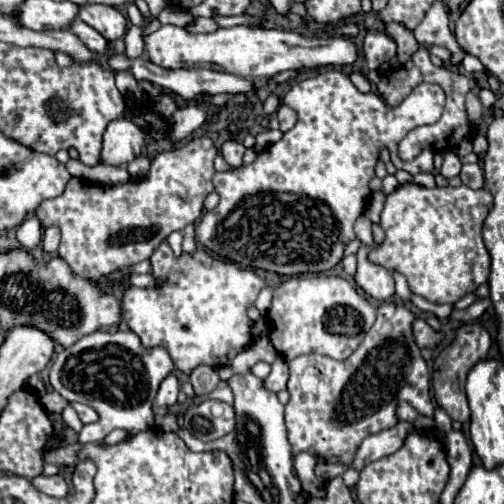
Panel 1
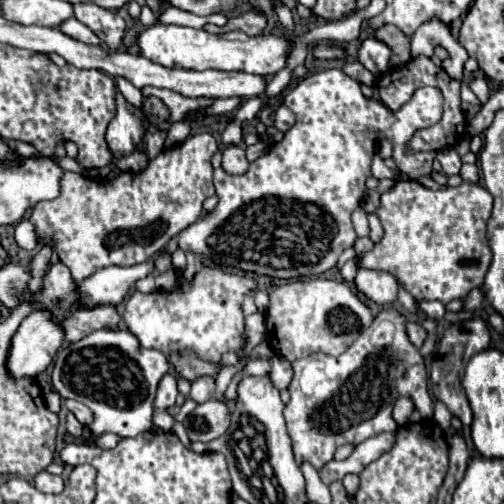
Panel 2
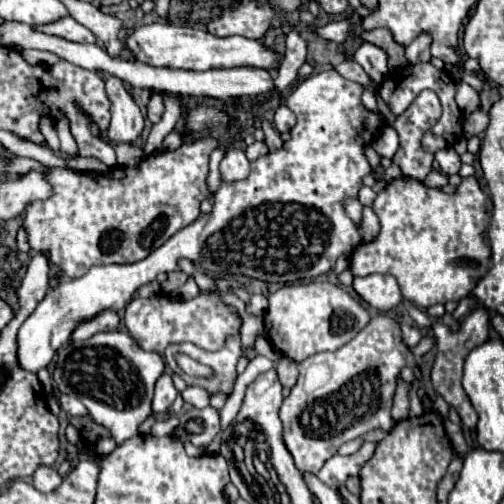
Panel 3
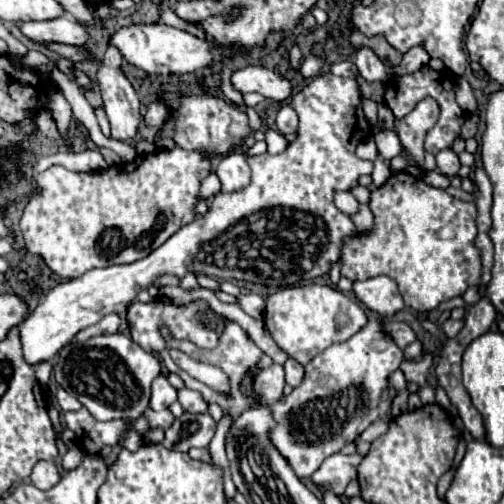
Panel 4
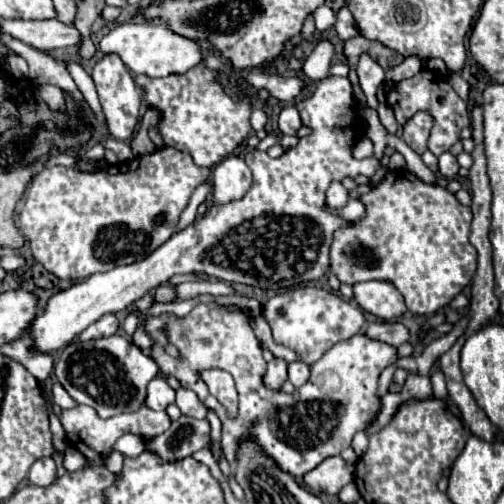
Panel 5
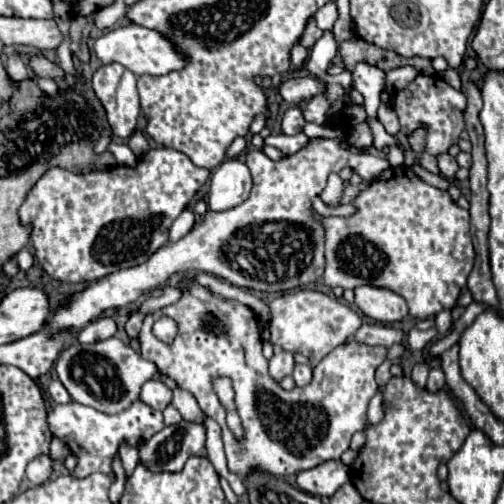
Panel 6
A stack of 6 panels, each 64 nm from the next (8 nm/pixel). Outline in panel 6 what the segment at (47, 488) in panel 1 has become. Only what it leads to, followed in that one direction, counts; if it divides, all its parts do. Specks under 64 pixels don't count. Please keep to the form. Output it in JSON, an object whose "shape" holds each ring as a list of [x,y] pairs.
{"shape":[[[38,456],[26,466],[26,478],[32,484],[36,484],[36,486],[44,484],[50,474],[52,474],[52,460],[50,460],[50,456]]]}

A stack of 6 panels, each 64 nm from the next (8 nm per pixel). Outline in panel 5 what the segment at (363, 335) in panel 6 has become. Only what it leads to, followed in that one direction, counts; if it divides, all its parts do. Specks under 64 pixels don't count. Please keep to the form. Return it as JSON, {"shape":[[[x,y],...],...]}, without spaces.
{"shape":[[[372,322],[372,324],[366,326],[366,336],[372,338],[372,340],[386,342],[394,348],[408,342],[408,338],[410,338],[408,328],[400,322]]]}

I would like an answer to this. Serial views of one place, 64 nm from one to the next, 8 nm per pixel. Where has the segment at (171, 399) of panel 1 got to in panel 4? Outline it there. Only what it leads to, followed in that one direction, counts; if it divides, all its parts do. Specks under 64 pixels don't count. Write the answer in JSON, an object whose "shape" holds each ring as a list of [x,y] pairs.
{"shape":[[[160,374],[160,376],[152,382],[150,408],[152,408],[152,410],[164,410],[164,408],[168,408],[172,402],[176,402],[176,390],[174,390],[172,384],[168,382],[168,378],[166,378],[164,374]]]}

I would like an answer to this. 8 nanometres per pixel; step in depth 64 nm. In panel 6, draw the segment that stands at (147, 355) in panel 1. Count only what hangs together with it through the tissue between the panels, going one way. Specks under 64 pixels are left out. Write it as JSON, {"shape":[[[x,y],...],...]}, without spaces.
{"shape":[[[112,336],[96,344],[68,346],[56,360],[56,372],[72,400],[104,414],[116,414],[138,400],[142,384],[152,380],[158,374],[158,368],[144,360],[132,346]]]}

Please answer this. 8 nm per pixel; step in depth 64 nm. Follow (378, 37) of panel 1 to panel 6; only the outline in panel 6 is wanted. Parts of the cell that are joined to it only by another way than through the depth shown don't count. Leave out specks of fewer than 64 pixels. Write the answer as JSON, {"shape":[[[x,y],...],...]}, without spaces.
{"shape":[[[358,64],[352,72],[354,86],[364,98],[366,114],[370,120],[377,118],[378,106],[380,106],[380,94],[384,90],[384,72],[380,68],[370,64]]]}

